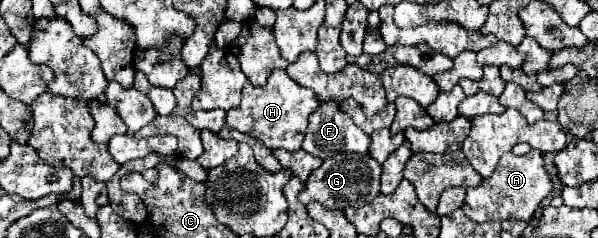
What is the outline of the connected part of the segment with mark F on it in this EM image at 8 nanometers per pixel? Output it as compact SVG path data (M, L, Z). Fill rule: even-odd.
M326 101L310 115L302 149L324 161L340 151L366 155L368 145L370 137L354 125L352 117L340 111L336 101Z

